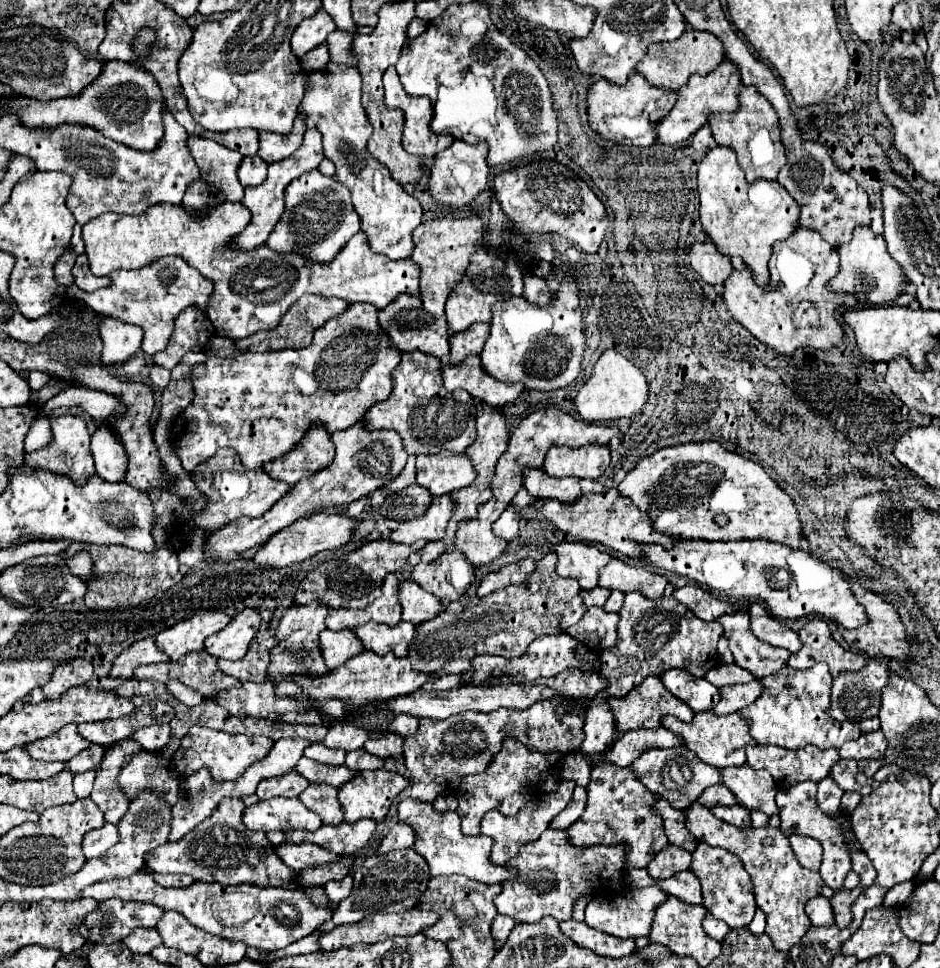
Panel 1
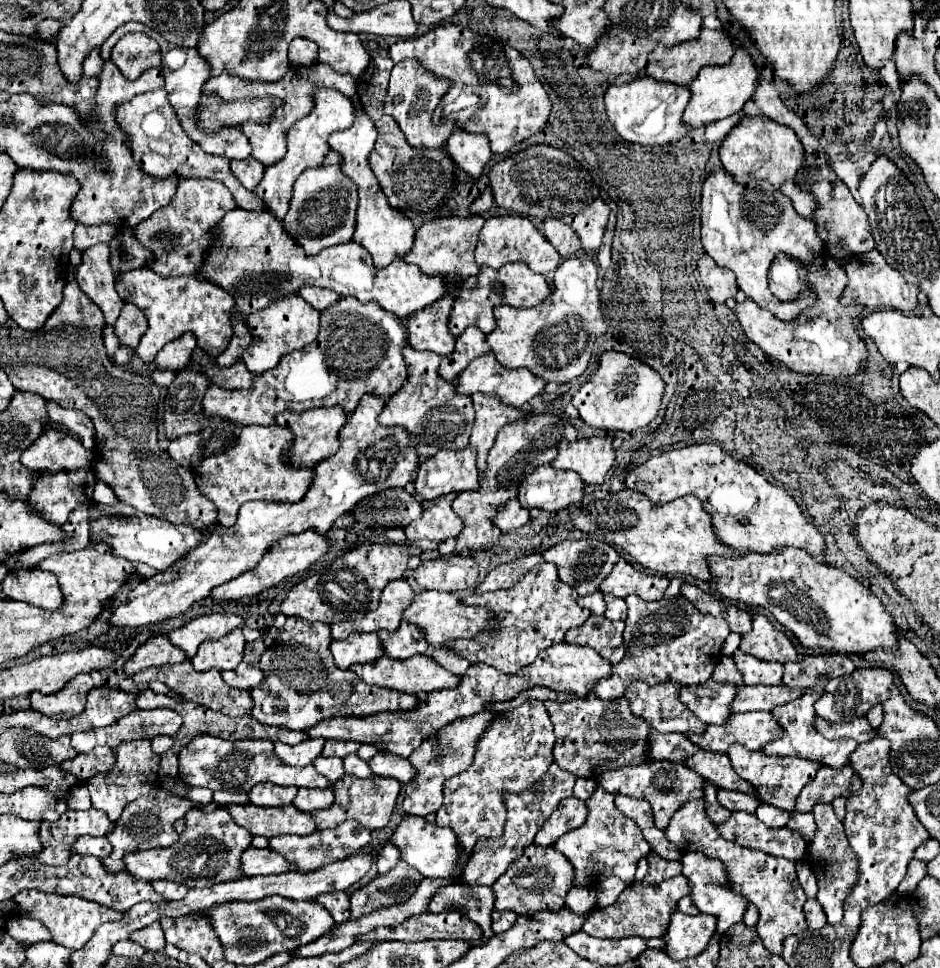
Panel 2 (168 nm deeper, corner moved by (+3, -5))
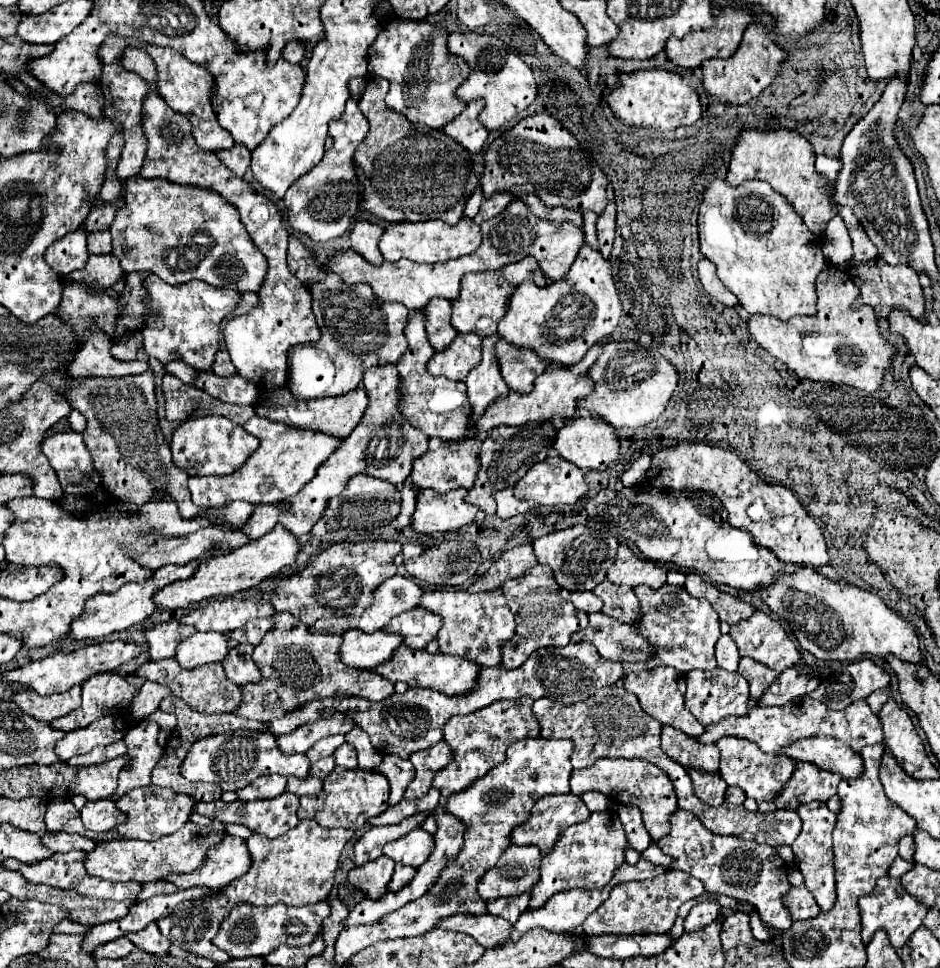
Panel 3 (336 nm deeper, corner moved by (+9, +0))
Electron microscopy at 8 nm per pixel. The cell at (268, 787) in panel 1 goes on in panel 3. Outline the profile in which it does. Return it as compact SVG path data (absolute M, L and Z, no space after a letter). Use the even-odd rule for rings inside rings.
M266 775L258 777L254 785L248 785L246 789L238 791L238 799L242 801L254 801L254 799L274 799L282 795L286 789L286 777L282 775Z

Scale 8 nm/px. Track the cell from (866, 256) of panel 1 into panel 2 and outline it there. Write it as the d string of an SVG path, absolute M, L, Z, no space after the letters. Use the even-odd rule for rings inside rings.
M878 250L866 252L866 254L858 254L854 256L848 264L846 264L846 274L850 278L840 302L844 306L848 304L862 304L866 308L892 308L892 310L900 310L900 312L914 312L918 306L918 286L908 284L902 274L898 274L892 266L888 266L888 262L884 260L884 256Z

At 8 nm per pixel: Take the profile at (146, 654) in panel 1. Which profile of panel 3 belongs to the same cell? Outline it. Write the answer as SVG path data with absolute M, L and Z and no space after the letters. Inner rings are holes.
M168 621L168 623L158 623L154 629L146 631L146 641L148 641L148 659L158 661L158 659L170 659L176 655L176 647L180 645L182 639L190 637L196 629L190 629L188 625L180 625L178 621Z

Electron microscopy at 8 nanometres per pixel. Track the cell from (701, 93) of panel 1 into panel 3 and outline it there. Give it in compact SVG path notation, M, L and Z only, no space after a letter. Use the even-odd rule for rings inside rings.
M752 23L738 45L738 51L728 59L706 59L702 63L702 85L710 101L726 101L732 105L744 105L752 97L760 95L772 79L780 73L780 65L784 61L782 49L768 37L762 25Z

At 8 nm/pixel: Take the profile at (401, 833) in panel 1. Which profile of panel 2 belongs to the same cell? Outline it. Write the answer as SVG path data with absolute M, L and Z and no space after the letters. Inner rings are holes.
M386 844L380 850L380 856L376 860L378 866L378 874L386 874L388 870L392 870L392 866L396 866L396 862L400 860L400 850L394 844Z

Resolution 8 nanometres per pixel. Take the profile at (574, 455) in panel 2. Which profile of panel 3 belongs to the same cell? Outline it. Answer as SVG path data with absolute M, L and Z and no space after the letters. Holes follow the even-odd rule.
M590 415L570 421L566 427L562 427L554 443L554 449L560 453L562 459L588 471L604 471L612 461L616 461L618 447L620 443L614 433L614 427L606 425L606 421L602 421L600 417L590 417Z

